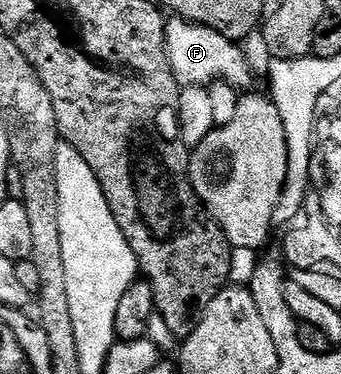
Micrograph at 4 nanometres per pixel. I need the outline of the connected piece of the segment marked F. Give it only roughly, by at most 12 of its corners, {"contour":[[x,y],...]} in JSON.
{"contour":[[188,19],[166,20],[180,88],[254,88],[242,46]]}

